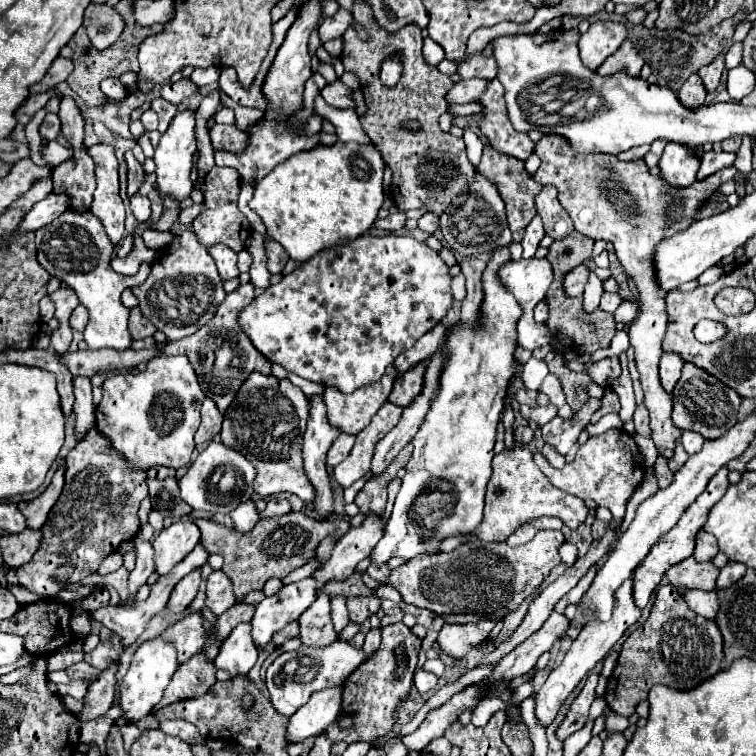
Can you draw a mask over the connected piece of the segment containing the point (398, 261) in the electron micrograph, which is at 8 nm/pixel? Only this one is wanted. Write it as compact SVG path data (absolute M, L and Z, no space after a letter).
M370 235L328 247L304 261L280 283L264 289L240 315L240 327L256 349L270 363L282 365L288 373L296 373L324 387L336 387L342 393L352 393L374 381L380 381L384 369L394 359L410 349L416 339L438 325L452 307L450 273L442 257L426 243L414 237L400 235Z

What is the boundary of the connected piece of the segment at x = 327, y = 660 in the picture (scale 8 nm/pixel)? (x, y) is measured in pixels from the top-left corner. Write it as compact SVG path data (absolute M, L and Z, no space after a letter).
M336 641L328 647L300 647L296 651L282 653L266 671L266 687L270 693L272 707L290 717L300 705L308 701L314 691L336 687L348 679L348 675L366 659L362 649L352 647L348 641Z

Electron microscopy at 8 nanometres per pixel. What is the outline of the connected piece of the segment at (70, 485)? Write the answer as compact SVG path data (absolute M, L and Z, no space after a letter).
M96 429L68 453L64 491L42 525L42 541L32 561L16 569L20 585L44 599L54 597L62 585L80 583L86 575L96 573L104 557L120 543L134 539L140 529L138 507L148 497L146 473L128 469Z

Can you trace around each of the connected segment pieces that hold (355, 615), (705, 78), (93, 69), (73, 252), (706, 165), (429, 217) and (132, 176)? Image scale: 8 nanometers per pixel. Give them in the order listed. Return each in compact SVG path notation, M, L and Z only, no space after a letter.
M348 597L348 617L352 623L360 625L366 621L370 615L374 615L380 609L380 599L378 597Z
M716 57L716 61L712 61L712 65L706 65L704 69L698 71L702 85L706 89L706 93L714 93L718 83L720 83L720 75L722 75L722 67L724 67L724 57Z
M129 1L132 14L131 19L124 20L125 27L126 24L132 26L132 29L125 29L124 33L120 35L120 39L114 43L114 45L110 45L108 49L104 49L104 51L98 51L98 49L94 49L92 47L92 43L88 41L88 35L86 35L86 29L84 27L80 27L78 31L76 31L76 35L72 37L72 43L68 43L72 49L74 49L74 57L72 57L72 63L74 63L74 71L70 73L70 77L66 79L66 83L70 85L70 89L74 91L74 93L78 93L90 107L104 107L106 105L106 99L104 99L104 93L100 91L100 81L102 79L106 79L106 77L120 77L122 73L126 73L126 71L134 71L134 73L138 73L140 71L140 67L138 67L138 59L136 59L136 55L138 55L138 45L140 45L140 41L142 39L146 39L148 35L156 35L156 33L160 33L160 31L164 31L164 25L152 25L150 27L141 27L137 24L134 16L133 16L133 9L132 9L132 2Z
M68 209L60 217L56 217L50 225L44 225L36 231L36 249L38 249L38 263L52 275L66 283L78 295L80 305L84 305L90 313L88 327L84 331L84 341L90 349L128 349L132 337L128 333L128 313L120 301L120 295L126 287L142 285L150 274L151 264L142 263L136 275L126 277L118 275L110 267L112 259L112 243L104 233L104 225L100 225L98 217L90 211L78 213Z
M714 151L704 153L702 155L702 165L698 169L698 179L706 179L708 175L720 171L722 167L730 167L734 163L734 159L736 159L736 153L726 153L726 151L722 151L722 153L714 153Z
M424 213L420 219L418 219L418 227L426 233L434 233L438 229L438 217L434 213Z
M126 151L126 163L128 163L128 195L134 195L138 191L138 187L142 185L142 177L144 177L144 169L142 165L136 161L136 157L132 155L132 151Z

